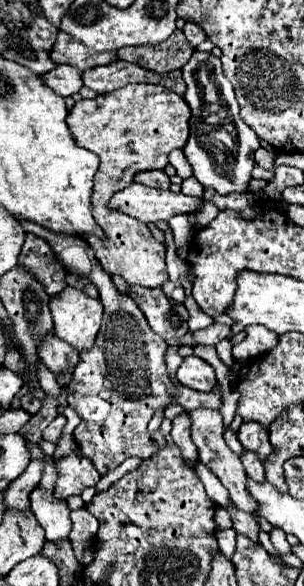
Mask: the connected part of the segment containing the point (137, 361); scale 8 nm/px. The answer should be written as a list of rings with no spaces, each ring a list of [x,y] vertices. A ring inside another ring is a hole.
[[[23,225],[23,229],[27,233],[43,237],[49,245],[55,245],[55,247],[81,245],[87,249],[87,255],[91,259],[91,271],[85,277],[91,283],[95,283],[99,291],[99,301],[105,307],[103,325],[99,329],[93,349],[79,355],[81,359],[73,369],[71,383],[65,389],[67,389],[67,403],[81,417],[81,423],[73,433],[79,445],[79,453],[91,459],[101,475],[121,465],[127,457],[137,455],[141,459],[147,459],[157,451],[157,445],[153,442],[150,433],[147,433],[147,423],[151,421],[155,411],[167,409],[175,401],[185,411],[197,409],[197,407],[209,407],[209,409],[221,407],[219,395],[201,393],[185,385],[175,387],[165,363],[165,351],[169,345],[157,333],[151,331],[137,303],[131,297],[119,293],[111,275],[103,271],[99,261],[93,257],[91,247],[85,245],[81,237],[73,237],[73,239],[55,237],[55,233],[43,233],[39,225]]]

